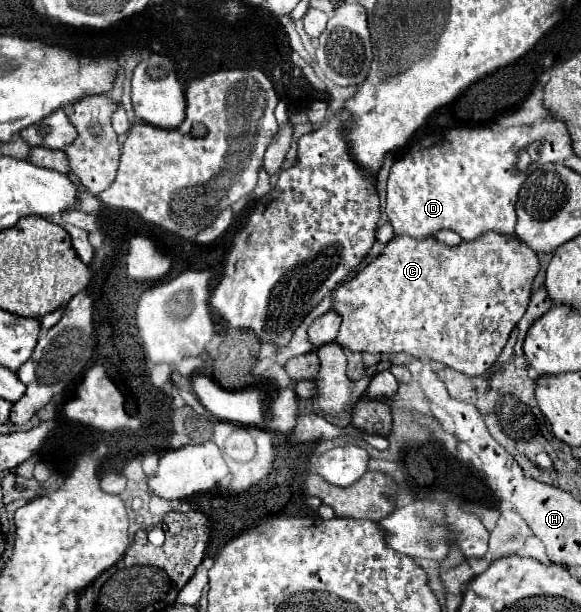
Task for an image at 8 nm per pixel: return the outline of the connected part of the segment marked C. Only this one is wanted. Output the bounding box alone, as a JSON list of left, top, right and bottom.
[331,231,539,377]

